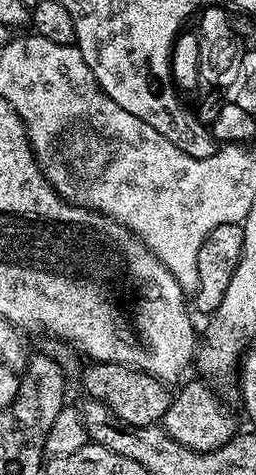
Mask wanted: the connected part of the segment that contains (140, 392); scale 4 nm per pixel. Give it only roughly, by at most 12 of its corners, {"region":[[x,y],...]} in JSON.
{"region":[[93,362],[81,376],[90,401],[125,426],[164,421],[166,381]]}

